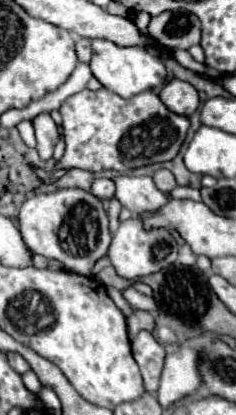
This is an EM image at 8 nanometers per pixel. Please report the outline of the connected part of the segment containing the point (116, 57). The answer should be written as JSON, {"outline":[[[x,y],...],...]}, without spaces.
{"outline":[[[92,40],[90,68],[104,88],[116,92],[122,98],[130,98],[134,94],[140,94],[142,90],[162,86],[166,80],[166,68],[162,60],[152,56],[142,46],[118,46],[110,40]]]}

